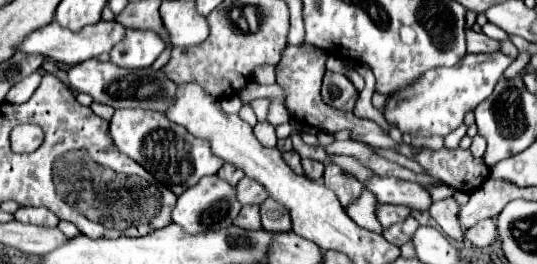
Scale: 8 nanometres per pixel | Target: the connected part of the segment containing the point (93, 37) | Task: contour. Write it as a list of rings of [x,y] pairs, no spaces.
[[[100,20],[98,24],[92,24],[92,26],[86,26],[82,30],[78,30],[76,34],[70,32],[68,28],[62,28],[58,22],[50,22],[34,32],[30,32],[18,46],[16,50],[18,52],[30,52],[30,54],[44,54],[48,58],[52,58],[54,62],[58,64],[68,64],[68,66],[74,66],[78,62],[84,62],[84,60],[90,60],[90,58],[98,58],[102,52],[110,52],[112,46],[116,42],[122,40],[124,36],[124,26],[120,26],[116,20],[112,22],[106,22],[106,20]]]

